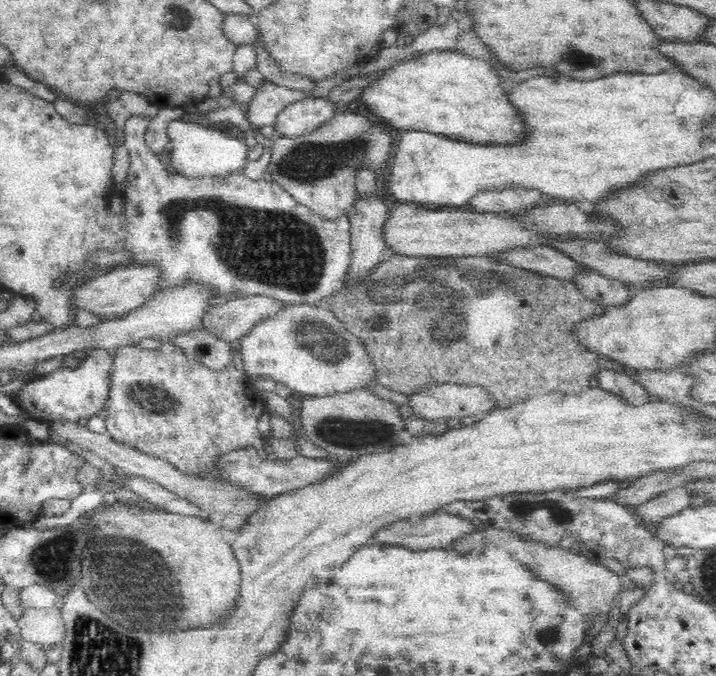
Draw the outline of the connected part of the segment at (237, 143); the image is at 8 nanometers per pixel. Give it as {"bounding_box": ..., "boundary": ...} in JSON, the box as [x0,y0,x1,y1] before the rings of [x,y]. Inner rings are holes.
{"bounding_box":[166,116,248,179],"boundary":[[[188,116],[171,121],[167,128],[168,147],[171,156],[166,164],[172,173],[188,179],[208,178],[225,179],[228,175],[242,173],[248,162],[248,147],[244,136],[233,128],[212,124],[204,119]]]}

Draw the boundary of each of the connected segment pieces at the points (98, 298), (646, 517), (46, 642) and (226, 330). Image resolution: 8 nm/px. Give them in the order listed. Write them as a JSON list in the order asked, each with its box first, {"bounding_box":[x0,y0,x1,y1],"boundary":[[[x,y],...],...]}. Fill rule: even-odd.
[{"bounding_box":[71,265,161,321],"boundary":[[[129,265],[116,266],[113,270],[98,273],[82,285],[73,290],[71,306],[73,312],[84,309],[97,314],[106,321],[119,319],[131,310],[144,306],[145,302],[151,300],[159,288],[161,270],[154,265]]]},{"bounding_box":[630,488,692,529],"boundary":[[[683,488],[668,490],[648,502],[630,508],[632,515],[647,528],[657,529],[663,520],[672,518],[673,514],[688,509],[692,497]]]},{"bounding_box":[18,608,65,649],"boundary":[[[60,608],[26,610],[18,621],[21,637],[24,641],[38,642],[44,649],[62,642],[65,636],[65,622]]]},{"bounding_box":[205,295,290,342],"boundary":[[[246,295],[216,305],[206,316],[205,328],[214,336],[234,342],[243,339],[268,317],[285,311],[290,305],[268,295]]]}]

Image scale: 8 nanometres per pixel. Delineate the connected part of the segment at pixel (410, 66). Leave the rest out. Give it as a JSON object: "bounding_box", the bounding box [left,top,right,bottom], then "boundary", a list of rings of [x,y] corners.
{"bounding_box":[361,50,529,145],"boundary":[[[436,50],[424,58],[398,63],[391,71],[384,73],[379,81],[372,83],[361,94],[368,111],[375,119],[395,131],[430,131],[442,134],[455,141],[478,145],[519,145],[527,139],[529,127],[522,111],[510,99],[508,88],[500,85],[500,74],[491,64],[455,50]]]}

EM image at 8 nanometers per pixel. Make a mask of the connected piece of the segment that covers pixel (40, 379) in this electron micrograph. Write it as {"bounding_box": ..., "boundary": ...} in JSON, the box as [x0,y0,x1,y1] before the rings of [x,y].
{"bounding_box":[12,349,114,424],"boundary":[[[93,349],[85,353],[85,360],[79,368],[62,367],[52,372],[37,376],[12,394],[18,406],[26,412],[28,418],[41,423],[52,424],[54,421],[77,423],[82,418],[90,419],[106,408],[111,387],[114,352]]]}

